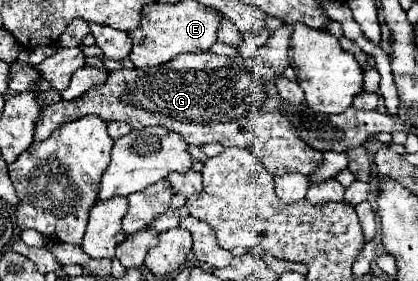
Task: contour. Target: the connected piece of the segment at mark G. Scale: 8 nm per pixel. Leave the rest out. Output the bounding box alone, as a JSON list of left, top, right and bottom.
[34,25,322,177]

